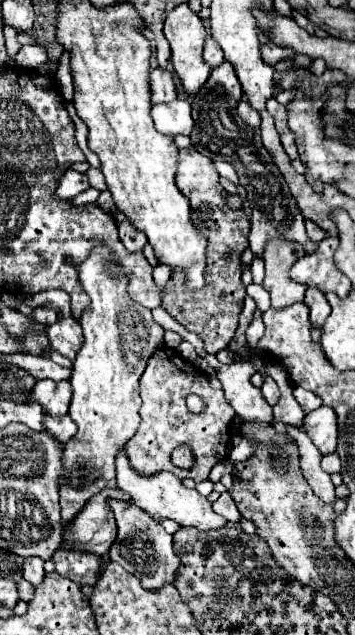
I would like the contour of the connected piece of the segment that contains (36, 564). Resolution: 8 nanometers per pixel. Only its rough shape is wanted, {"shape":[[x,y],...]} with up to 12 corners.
{"shape":[[26,557],[22,573],[34,587],[44,579],[44,561]]}

